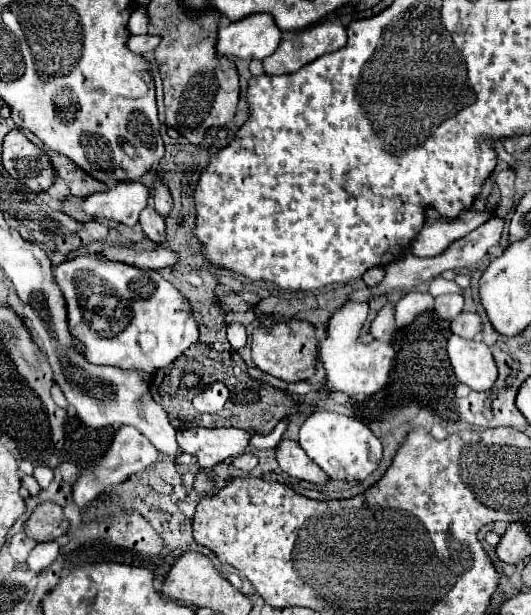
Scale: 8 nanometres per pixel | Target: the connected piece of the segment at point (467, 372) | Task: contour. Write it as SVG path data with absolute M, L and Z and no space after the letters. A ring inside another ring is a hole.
M452 335L448 339L446 353L460 383L468 385L472 391L492 389L498 371L488 345Z

